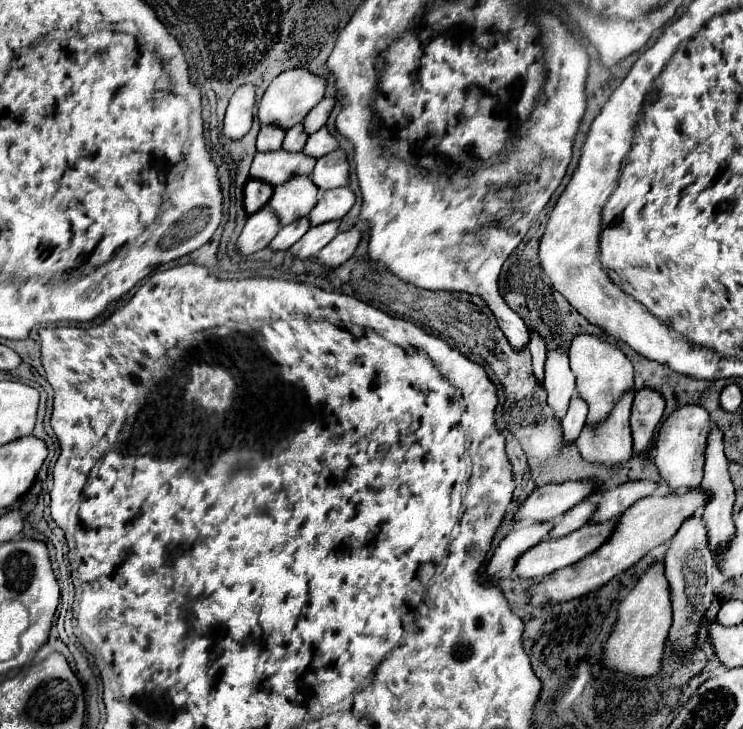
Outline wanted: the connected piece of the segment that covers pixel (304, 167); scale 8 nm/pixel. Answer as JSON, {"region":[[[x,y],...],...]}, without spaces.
{"region":[[[271,151],[257,153],[251,165],[251,179],[259,179],[269,183],[271,187],[283,185],[295,175],[311,175],[315,167],[315,159],[305,153],[287,153],[287,151]]]}

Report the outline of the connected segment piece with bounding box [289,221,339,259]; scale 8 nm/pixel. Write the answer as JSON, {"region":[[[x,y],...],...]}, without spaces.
{"region":[[[329,221],[317,227],[311,227],[291,249],[289,253],[297,259],[315,257],[335,235],[339,233],[339,221]]]}

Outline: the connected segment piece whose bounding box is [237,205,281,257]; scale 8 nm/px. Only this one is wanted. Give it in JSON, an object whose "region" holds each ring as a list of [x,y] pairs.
{"region":[[[269,205],[259,209],[255,215],[251,215],[247,219],[247,223],[237,239],[239,255],[247,257],[247,255],[253,255],[253,253],[265,249],[271,243],[271,239],[277,235],[279,227],[281,225]]]}

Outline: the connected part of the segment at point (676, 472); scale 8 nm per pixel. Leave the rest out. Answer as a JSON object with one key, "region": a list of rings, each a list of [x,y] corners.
{"region":[[[699,405],[679,407],[661,425],[659,435],[657,435],[657,447],[651,453],[651,461],[655,463],[661,479],[667,483],[667,487],[673,493],[683,493],[683,491],[701,487],[703,465],[705,465],[705,447],[707,447],[709,433],[711,433],[711,417]]]}

